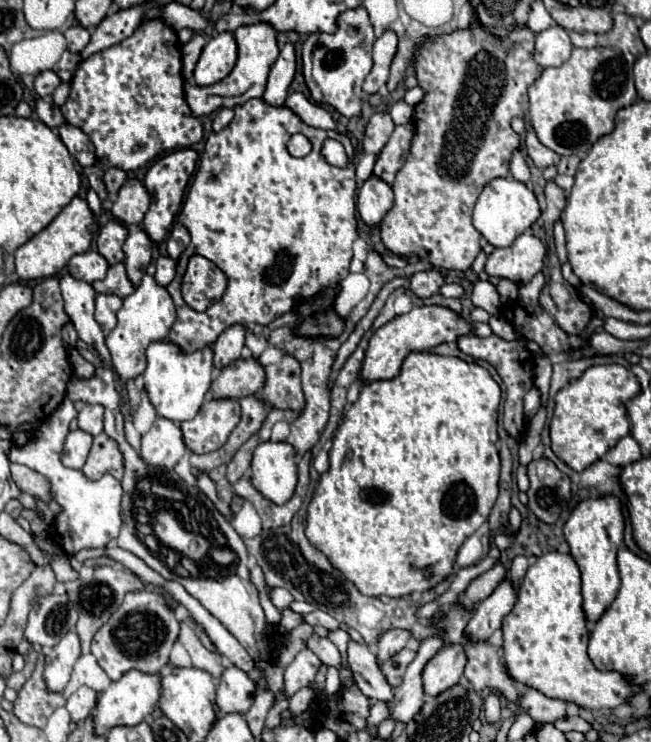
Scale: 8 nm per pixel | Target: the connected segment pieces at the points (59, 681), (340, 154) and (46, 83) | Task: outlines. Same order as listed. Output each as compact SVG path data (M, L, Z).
M70 631L46 655L44 677L46 677L50 691L64 691L78 657L80 657L80 641L78 641L78 635Z
M326 139L322 145L322 155L326 157L326 161L334 167L346 167L348 165L348 157L344 153L344 147L340 141L336 139Z
M42 71L36 81L34 81L34 89L40 97L46 97L46 95L52 95L54 89L60 85L60 77L54 73L54 71Z

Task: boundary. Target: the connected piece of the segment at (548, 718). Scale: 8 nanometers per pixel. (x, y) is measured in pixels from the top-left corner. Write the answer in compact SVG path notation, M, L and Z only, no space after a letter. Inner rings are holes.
M526 689L520 699L518 705L536 721L536 723L552 723L560 717L564 717L564 707L566 703L560 699L548 699L546 695L542 695L536 689Z

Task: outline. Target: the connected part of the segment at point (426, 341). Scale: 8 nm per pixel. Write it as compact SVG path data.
M422 305L422 307L412 307L408 313L394 317L388 321L384 327L380 327L368 343L362 367L360 367L360 381L370 383L370 381L380 381L380 379L394 379L400 373L402 361L406 359L408 353L412 351L428 351L440 343L450 343L456 341L460 335L472 333L472 323L464 321L460 315L446 307L438 305Z

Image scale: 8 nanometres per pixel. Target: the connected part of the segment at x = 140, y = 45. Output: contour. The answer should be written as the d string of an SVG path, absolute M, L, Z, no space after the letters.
M162 19L142 21L132 37L82 61L72 77L72 91L60 111L68 123L80 127L90 137L100 169L118 167L122 171L136 171L164 153L196 145L204 135L200 119L190 113L184 99L178 35Z

